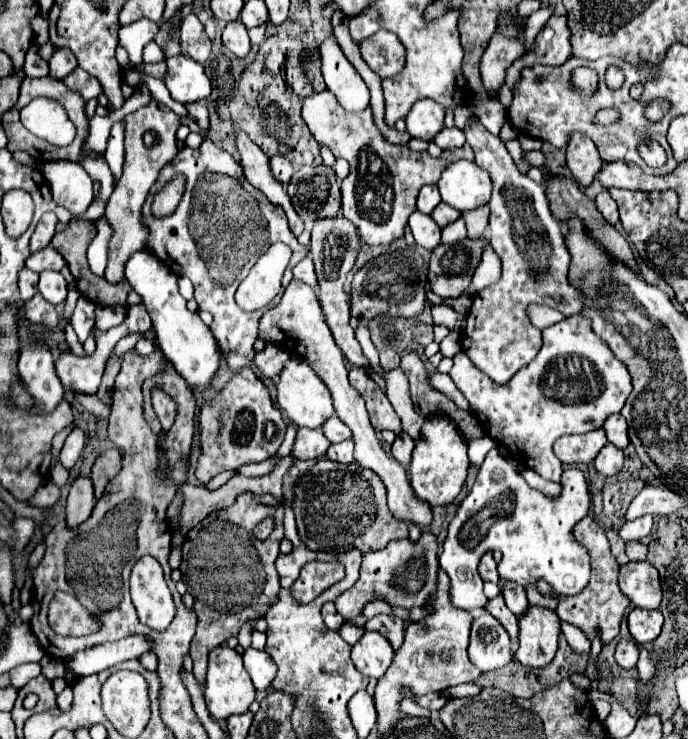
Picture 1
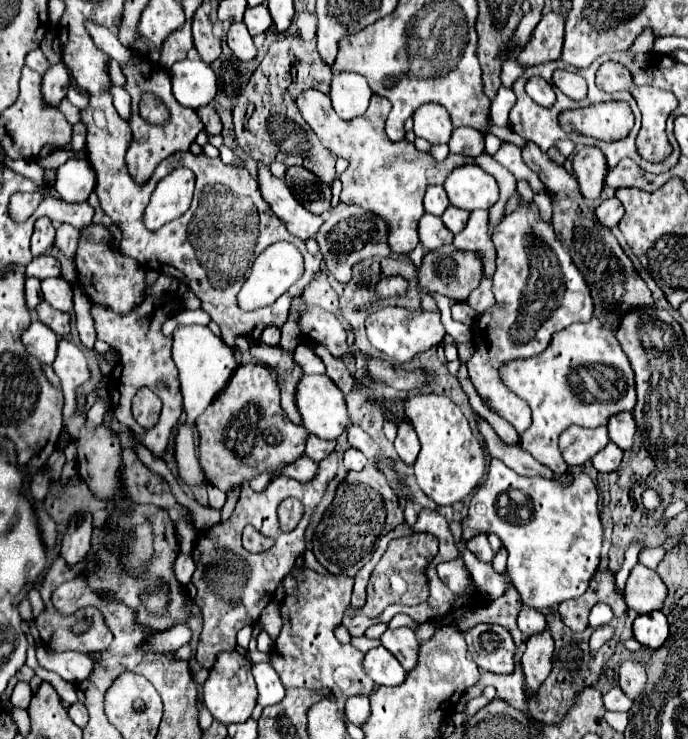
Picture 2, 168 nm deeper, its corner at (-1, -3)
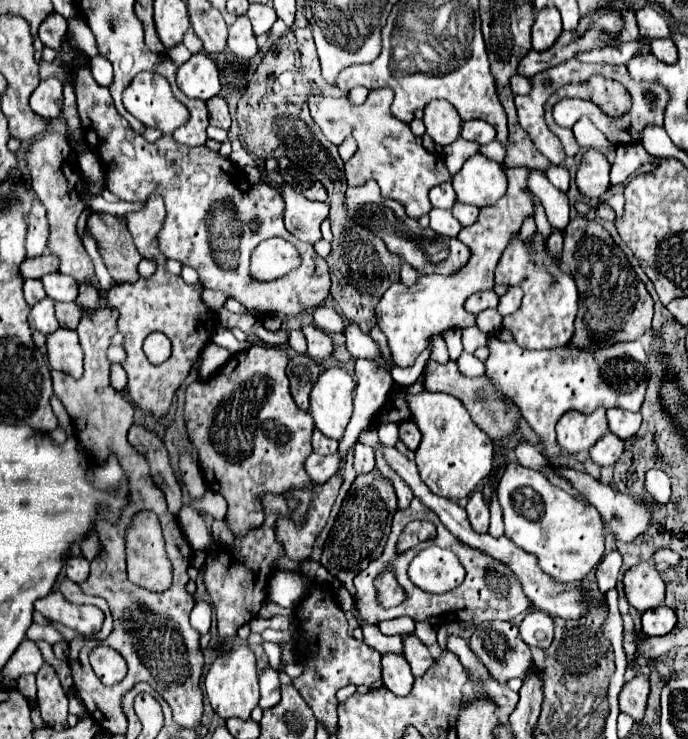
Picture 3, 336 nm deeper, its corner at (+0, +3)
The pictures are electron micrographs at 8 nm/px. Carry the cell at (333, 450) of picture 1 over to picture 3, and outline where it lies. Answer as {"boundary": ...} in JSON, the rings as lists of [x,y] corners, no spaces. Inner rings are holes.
{"boundary":[[[355,444],[355,454],[353,454],[353,466],[357,474],[367,474],[375,470],[375,454],[369,446],[363,444]]]}

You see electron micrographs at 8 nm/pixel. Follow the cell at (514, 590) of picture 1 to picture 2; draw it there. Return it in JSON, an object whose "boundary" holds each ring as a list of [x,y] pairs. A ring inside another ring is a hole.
{"boundary":[[[522,606],[520,614],[518,614],[518,628],[524,632],[524,636],[532,636],[532,634],[544,630],[544,626],[546,626],[546,618],[542,612]]]}

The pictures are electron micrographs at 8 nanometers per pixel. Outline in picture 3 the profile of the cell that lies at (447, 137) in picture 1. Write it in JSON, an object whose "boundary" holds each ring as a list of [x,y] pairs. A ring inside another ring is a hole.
{"boundary":[[[485,120],[463,122],[461,138],[477,142],[477,144],[489,144],[495,140],[495,128],[491,128],[491,124],[487,124]]]}

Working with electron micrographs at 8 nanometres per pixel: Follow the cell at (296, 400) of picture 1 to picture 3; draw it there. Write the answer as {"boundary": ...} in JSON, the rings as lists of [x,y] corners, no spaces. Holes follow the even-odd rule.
{"boundary":[[[343,368],[321,372],[311,392],[311,416],[315,426],[329,438],[341,440],[353,412],[355,380]]]}

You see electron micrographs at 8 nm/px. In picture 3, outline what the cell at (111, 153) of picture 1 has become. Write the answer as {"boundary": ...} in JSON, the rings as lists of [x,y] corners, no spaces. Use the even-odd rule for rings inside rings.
{"boundary":[[[101,56],[91,58],[91,72],[93,72],[93,78],[101,86],[109,86],[111,80],[113,80],[113,68],[111,68],[111,64],[105,58],[101,58]]]}

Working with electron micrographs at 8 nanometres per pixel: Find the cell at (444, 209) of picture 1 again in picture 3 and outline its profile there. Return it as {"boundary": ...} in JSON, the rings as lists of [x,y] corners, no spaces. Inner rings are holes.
{"boundary":[[[455,202],[455,206],[451,208],[451,212],[461,222],[461,226],[471,226],[477,220],[477,216],[479,216],[479,208],[477,206],[461,204],[461,202]]]}

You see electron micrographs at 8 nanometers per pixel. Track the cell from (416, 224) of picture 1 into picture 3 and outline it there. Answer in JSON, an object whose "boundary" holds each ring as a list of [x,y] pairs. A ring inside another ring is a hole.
{"boundary":[[[433,208],[433,210],[429,212],[429,218],[431,218],[431,228],[433,228],[437,234],[457,236],[459,230],[461,230],[461,224],[459,224],[459,220],[451,214],[451,210],[437,210],[437,208]]]}

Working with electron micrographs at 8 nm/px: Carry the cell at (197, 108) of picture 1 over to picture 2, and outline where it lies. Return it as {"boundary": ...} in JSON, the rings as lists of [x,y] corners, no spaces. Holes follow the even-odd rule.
{"boundary":[[[202,106],[202,108],[198,108],[196,112],[198,112],[198,118],[202,120],[202,124],[204,124],[204,128],[206,128],[208,134],[220,134],[222,124],[220,124],[220,118],[218,118],[218,114],[214,112],[214,108]]]}

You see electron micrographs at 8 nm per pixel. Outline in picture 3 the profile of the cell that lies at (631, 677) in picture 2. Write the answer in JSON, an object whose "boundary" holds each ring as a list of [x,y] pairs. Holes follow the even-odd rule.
{"boundary":[[[637,676],[627,684],[623,684],[619,692],[619,710],[631,716],[635,722],[641,722],[647,708],[647,696],[649,696],[649,680],[645,676]]]}

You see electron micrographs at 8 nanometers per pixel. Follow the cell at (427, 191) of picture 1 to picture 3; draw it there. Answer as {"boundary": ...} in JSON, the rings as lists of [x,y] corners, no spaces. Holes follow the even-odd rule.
{"boundary":[[[443,182],[443,184],[435,186],[435,188],[429,192],[429,198],[431,198],[433,208],[443,208],[443,210],[451,210],[451,206],[453,206],[455,200],[457,200],[451,182]]]}

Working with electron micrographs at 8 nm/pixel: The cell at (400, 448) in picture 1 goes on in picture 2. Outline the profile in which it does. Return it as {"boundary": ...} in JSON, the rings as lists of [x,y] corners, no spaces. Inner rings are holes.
{"boundary":[[[402,422],[398,426],[398,436],[394,440],[394,448],[396,448],[396,452],[398,452],[398,456],[400,456],[400,460],[404,464],[408,464],[408,466],[414,464],[414,460],[416,460],[416,456],[420,452],[420,444],[418,444],[418,436],[412,430],[410,424]]]}

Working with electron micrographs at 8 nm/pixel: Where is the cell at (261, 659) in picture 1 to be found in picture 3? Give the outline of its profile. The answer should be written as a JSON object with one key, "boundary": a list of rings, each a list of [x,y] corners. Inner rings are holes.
{"boundary":[[[269,666],[261,672],[259,676],[259,686],[261,686],[261,702],[259,706],[263,710],[273,708],[275,704],[279,704],[281,700],[281,692],[279,692],[279,674]]]}

